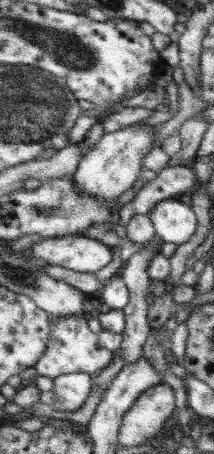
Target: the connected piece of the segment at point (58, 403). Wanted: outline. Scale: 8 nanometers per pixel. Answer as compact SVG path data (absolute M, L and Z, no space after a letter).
M71 373L58 376L53 381L53 409L57 411L79 410L92 391L93 376Z

